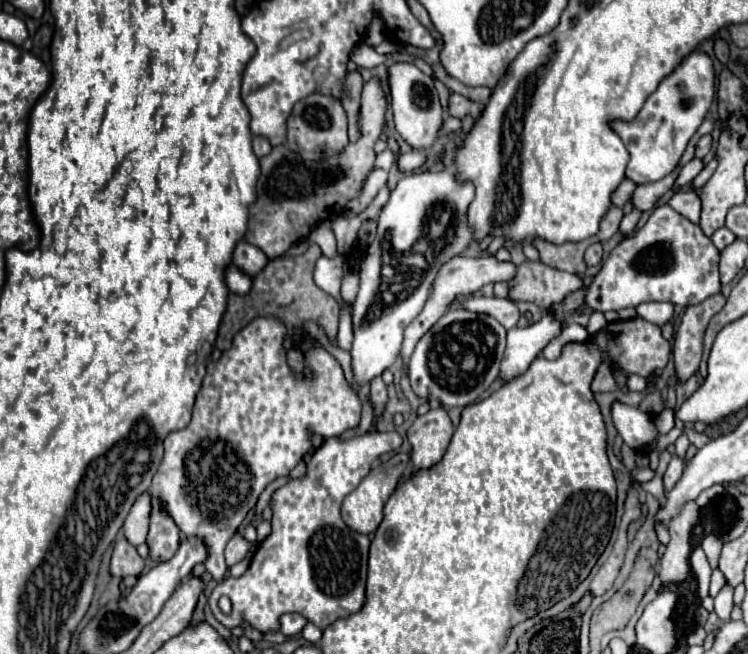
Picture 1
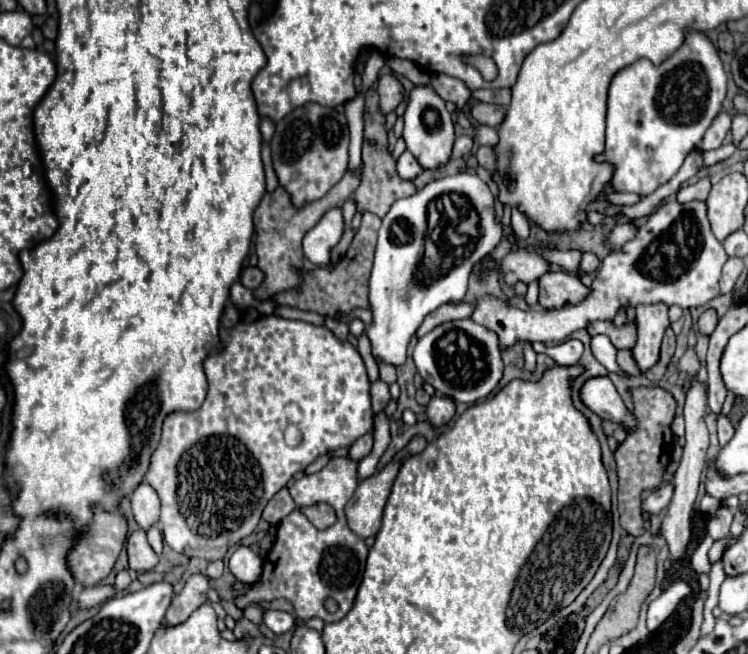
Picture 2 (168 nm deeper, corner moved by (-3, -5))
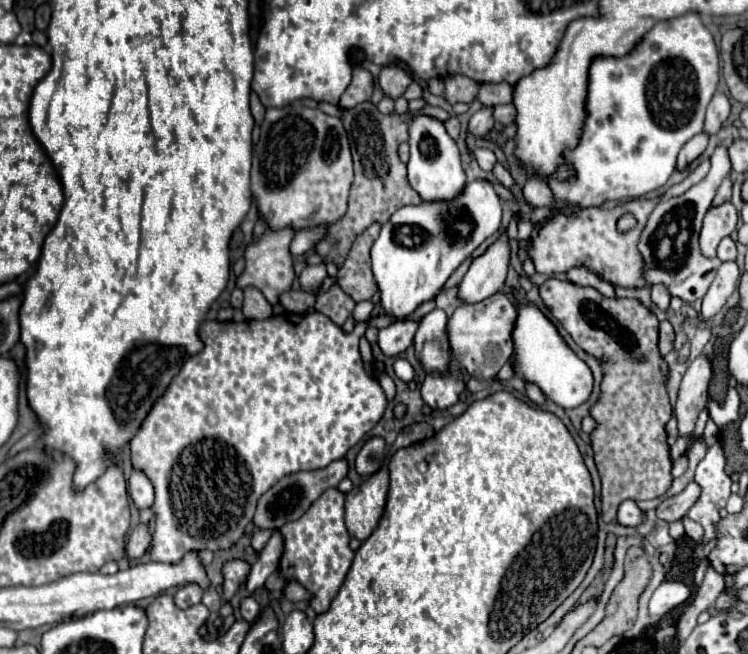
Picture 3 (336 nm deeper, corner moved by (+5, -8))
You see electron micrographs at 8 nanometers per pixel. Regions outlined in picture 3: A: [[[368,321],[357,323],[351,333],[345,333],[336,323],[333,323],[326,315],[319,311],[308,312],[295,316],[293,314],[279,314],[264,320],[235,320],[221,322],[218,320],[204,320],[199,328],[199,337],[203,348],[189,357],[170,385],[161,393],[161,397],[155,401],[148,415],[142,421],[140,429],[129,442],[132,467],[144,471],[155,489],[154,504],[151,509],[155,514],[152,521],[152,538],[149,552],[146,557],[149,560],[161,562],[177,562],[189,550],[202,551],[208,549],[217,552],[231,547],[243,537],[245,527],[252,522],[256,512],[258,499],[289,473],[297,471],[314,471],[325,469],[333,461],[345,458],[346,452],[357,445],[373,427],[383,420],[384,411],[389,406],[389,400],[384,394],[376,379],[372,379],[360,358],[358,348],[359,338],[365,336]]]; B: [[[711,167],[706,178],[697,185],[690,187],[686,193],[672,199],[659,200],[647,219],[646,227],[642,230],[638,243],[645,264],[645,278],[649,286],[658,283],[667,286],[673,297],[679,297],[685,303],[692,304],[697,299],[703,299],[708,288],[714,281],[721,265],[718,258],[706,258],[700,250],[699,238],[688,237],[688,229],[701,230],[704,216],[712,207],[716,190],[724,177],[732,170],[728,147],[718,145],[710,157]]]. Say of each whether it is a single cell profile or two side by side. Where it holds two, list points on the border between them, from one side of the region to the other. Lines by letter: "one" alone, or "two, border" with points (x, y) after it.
A: one
B: one

